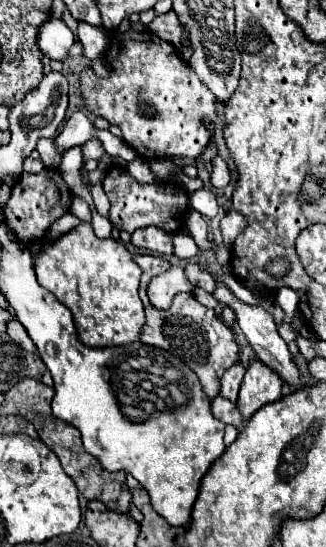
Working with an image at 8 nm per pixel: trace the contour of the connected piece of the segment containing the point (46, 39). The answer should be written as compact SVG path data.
M58 17L48 19L42 25L40 33L38 33L38 47L50 59L64 61L66 55L68 55L68 49L72 47L72 43L74 43L74 33Z

